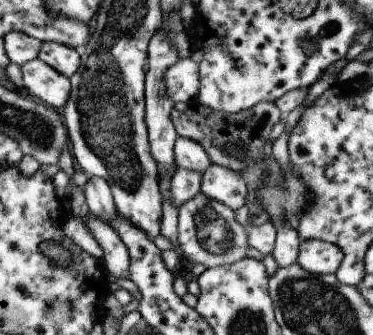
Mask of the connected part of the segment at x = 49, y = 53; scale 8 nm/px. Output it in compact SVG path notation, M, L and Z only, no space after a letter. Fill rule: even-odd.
M44 41L38 58L50 65L52 69L56 69L60 75L66 75L69 78L80 67L81 51L68 47L68 45L62 45L62 43Z

